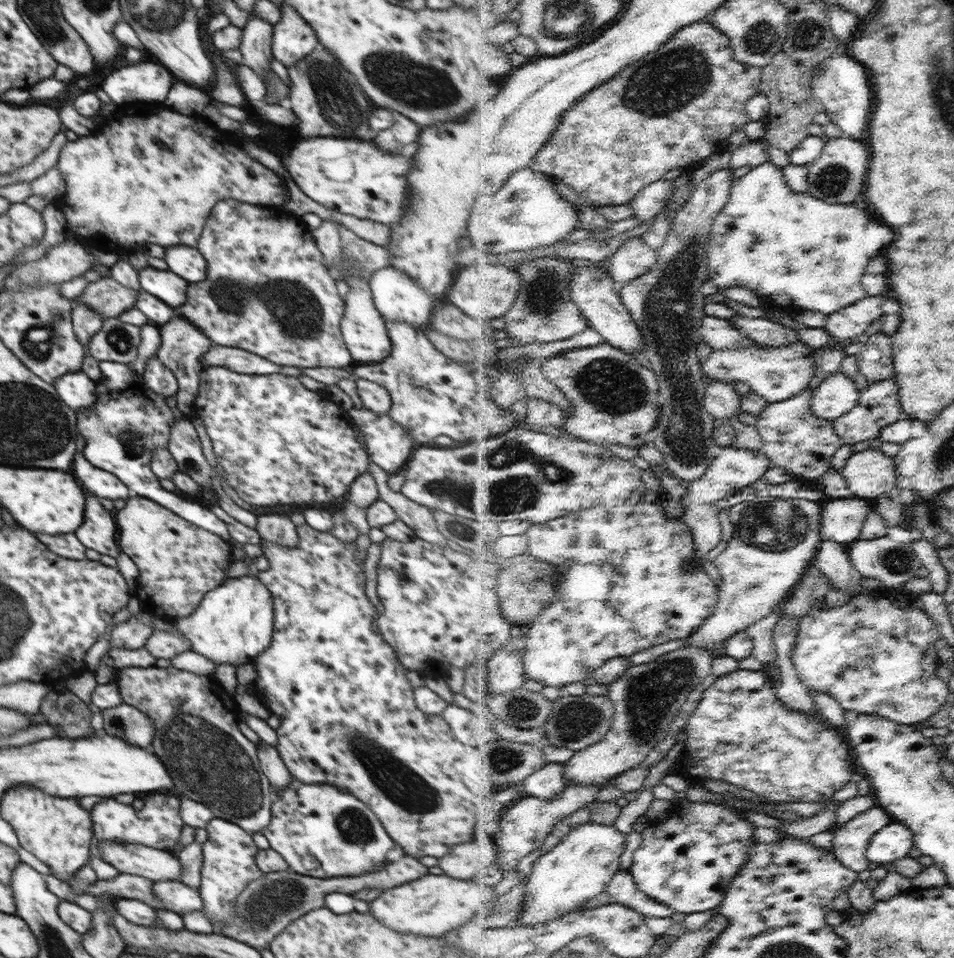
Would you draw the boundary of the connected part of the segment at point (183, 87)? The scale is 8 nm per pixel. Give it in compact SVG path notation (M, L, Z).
M176 82L170 88L170 92L161 106L186 116L200 117L202 110L211 101L211 98L208 98L204 91L188 86L188 84L182 84L182 82Z

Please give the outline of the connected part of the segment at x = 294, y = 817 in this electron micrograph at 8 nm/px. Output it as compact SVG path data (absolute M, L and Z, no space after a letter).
M293 779L277 792L278 798L272 801L272 818L262 829L270 848L286 860L289 868L296 873L314 878L328 879L332 877L359 877L364 873L376 871L389 862L391 853L399 847L386 832L380 819L367 804L360 802L356 796L342 792L336 786L326 783L306 784Z

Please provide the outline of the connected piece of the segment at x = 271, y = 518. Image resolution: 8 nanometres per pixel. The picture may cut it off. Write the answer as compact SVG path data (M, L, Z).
M266 514L258 517L255 530L260 534L262 542L274 542L286 547L297 544L297 533L294 522L282 514Z

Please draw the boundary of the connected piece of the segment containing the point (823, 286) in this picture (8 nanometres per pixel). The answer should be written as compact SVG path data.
M771 161L735 179L731 201L720 213L712 233L712 248L708 252L711 280L719 288L746 286L766 300L786 301L802 310L828 315L864 301L869 295L864 277L870 262L894 242L894 230L852 203L830 203L809 191L793 189L784 171Z

